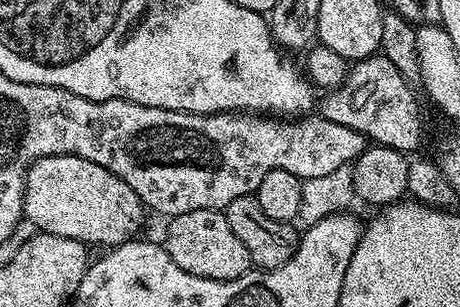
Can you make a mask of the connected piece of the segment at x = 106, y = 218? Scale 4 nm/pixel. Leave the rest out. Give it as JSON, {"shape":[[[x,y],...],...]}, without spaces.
{"shape":[[[74,154],[37,158],[25,171],[24,217],[40,233],[112,248],[142,233],[146,213],[136,192],[115,172]]]}

